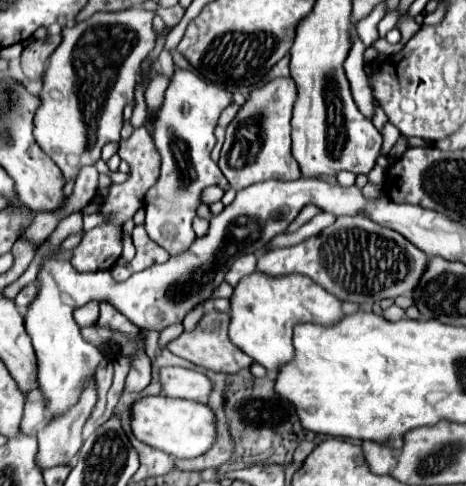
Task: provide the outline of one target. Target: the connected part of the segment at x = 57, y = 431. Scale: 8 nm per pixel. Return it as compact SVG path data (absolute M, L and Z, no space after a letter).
M92 377L84 381L80 401L76 401L76 405L68 409L68 413L62 413L60 417L56 417L56 421L48 421L38 431L40 469L54 467L54 465L66 465L80 451L84 443L82 427L88 421L96 401L98 401L96 381Z

